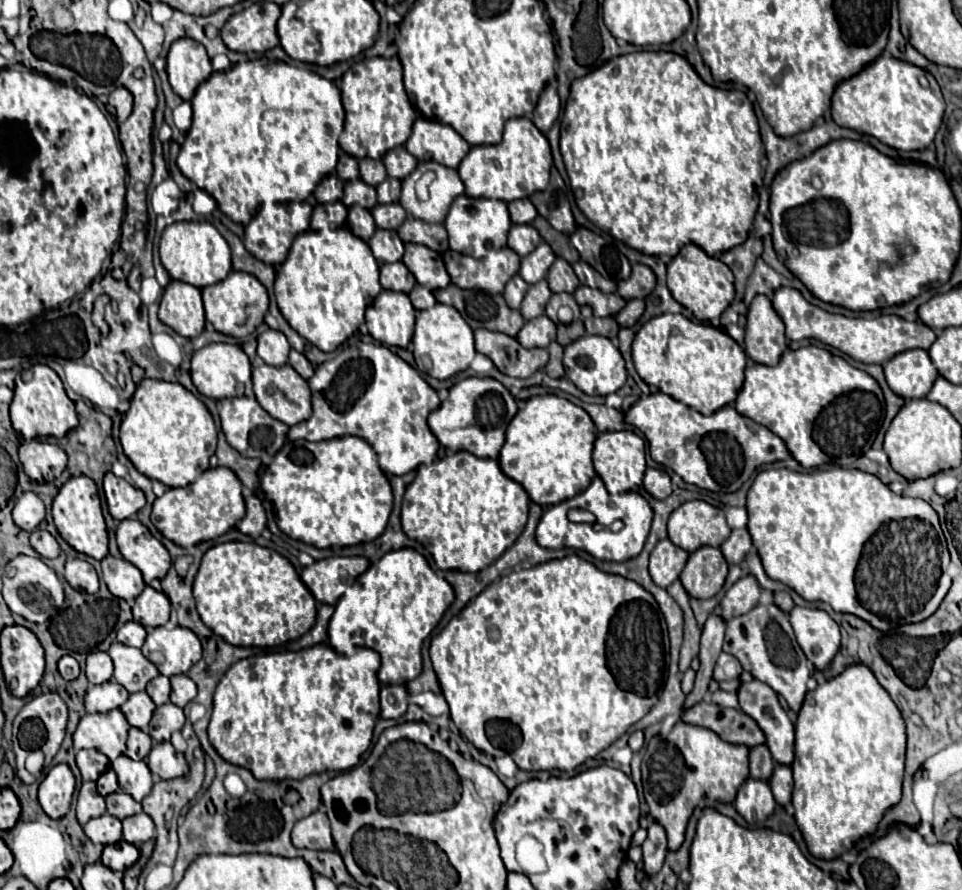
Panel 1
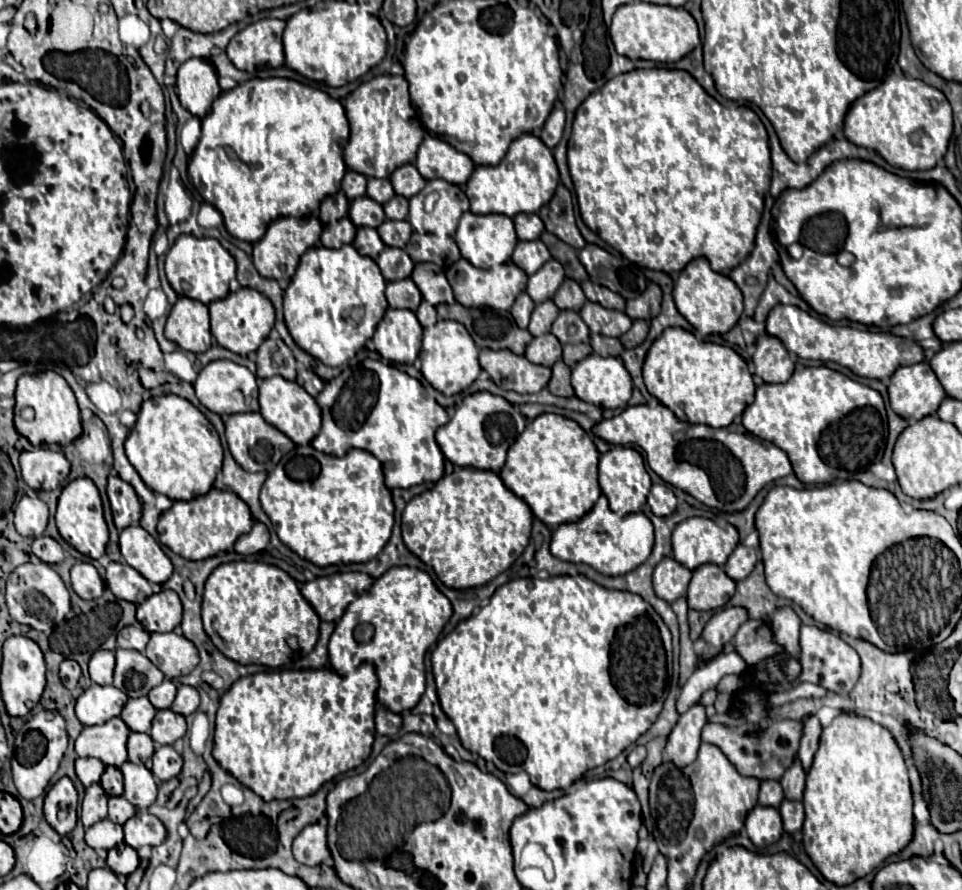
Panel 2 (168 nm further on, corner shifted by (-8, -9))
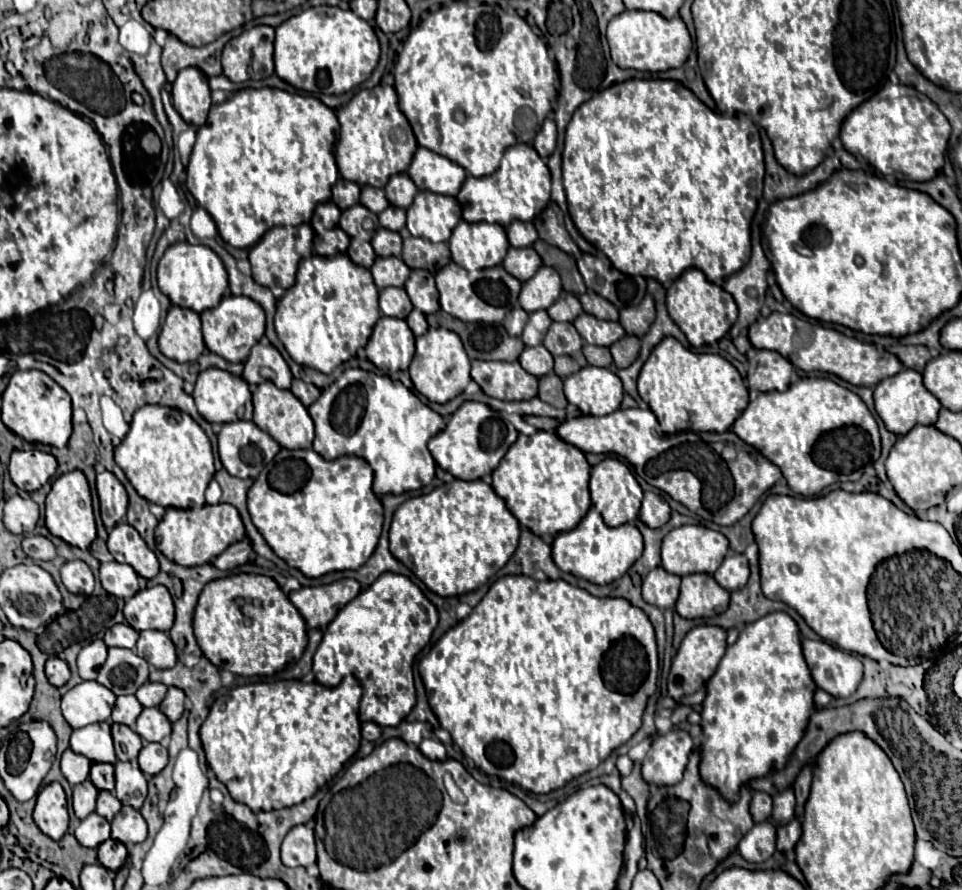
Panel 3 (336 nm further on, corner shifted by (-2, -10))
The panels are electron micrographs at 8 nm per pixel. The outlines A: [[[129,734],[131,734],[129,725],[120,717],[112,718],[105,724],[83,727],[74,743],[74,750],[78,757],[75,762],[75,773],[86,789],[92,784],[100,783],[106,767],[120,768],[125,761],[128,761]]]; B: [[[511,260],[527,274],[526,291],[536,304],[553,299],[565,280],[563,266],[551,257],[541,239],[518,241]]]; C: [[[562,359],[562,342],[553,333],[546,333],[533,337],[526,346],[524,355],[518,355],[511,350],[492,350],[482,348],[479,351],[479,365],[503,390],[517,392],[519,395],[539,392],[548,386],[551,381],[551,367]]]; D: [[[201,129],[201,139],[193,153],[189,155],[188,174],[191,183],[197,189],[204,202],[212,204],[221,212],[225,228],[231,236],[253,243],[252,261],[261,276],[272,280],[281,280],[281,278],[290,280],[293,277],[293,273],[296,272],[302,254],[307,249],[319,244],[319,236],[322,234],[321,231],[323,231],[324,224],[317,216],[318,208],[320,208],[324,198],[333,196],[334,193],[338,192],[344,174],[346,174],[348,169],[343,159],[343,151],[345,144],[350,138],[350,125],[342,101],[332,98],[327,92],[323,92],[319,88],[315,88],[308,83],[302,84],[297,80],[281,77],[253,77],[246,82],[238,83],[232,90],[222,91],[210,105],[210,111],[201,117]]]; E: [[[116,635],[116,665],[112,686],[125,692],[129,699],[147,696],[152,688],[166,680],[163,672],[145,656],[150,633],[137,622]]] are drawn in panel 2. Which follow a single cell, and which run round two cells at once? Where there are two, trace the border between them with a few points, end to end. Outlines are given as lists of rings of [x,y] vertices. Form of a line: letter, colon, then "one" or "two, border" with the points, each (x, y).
A: two, border (78, 757), (96, 757), (106, 766)
B: two, border (551, 258), (546, 260), (531, 275), (527, 276)
C: two, border (524, 354), (534, 363), (550, 367)
D: two, border (319, 220), (316, 217), (279, 216), (265, 228), (264, 234), (253, 243)
E: two, border (117, 647), (132, 648), (144, 653)

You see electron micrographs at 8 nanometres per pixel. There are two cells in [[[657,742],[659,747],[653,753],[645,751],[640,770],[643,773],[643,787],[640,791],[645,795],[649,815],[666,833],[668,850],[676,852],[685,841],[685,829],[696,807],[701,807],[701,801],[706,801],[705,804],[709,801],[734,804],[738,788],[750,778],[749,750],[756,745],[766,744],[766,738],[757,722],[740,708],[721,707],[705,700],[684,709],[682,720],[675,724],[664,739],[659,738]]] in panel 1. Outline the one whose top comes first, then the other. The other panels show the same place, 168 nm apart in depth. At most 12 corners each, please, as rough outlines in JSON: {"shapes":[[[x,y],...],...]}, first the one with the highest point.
{"shapes":[[[705,700],[684,709],[684,723],[714,731],[726,743],[766,744],[740,708]],[[676,723],[641,764],[669,851],[701,801],[734,804],[749,750]]]}

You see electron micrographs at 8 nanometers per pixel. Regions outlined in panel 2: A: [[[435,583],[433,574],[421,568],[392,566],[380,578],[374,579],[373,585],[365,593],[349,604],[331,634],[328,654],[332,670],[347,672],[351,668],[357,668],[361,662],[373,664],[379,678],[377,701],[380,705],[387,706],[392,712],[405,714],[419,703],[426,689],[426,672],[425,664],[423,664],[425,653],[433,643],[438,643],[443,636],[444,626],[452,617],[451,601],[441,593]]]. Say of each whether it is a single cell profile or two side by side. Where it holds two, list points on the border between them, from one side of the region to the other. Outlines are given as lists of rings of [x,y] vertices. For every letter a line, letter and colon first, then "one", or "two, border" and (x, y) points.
A: one

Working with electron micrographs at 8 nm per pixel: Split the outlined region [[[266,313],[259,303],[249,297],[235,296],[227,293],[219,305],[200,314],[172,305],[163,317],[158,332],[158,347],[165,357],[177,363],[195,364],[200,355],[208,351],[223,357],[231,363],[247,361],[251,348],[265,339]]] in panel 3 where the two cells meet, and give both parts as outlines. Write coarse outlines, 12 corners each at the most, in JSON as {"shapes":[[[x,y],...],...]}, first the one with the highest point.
{"shapes":[[[227,293],[200,320],[206,350],[245,364],[266,313]],[[172,305],[158,347],[177,363],[206,352],[200,314]]]}

